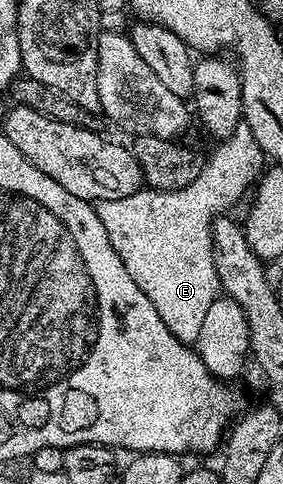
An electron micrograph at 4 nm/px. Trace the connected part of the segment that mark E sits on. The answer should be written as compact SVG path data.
M246 122L236 125L236 133L232 137L221 140L218 147L202 164L200 173L192 185L184 185L184 189L175 191L155 191L143 189L136 195L123 199L113 199L97 204L96 210L104 229L108 233L108 241L112 241L112 249L124 261L124 269L140 285L140 289L152 301L156 313L164 321L169 331L179 330L177 319L182 319L182 331L177 332L178 340L187 345L197 344L200 325L204 325L204 317L208 314L208 305L219 298L220 284L214 254L212 253L212 233L210 227L246 190L251 190L256 176L263 170L264 156L256 137L252 137L252 129Z

